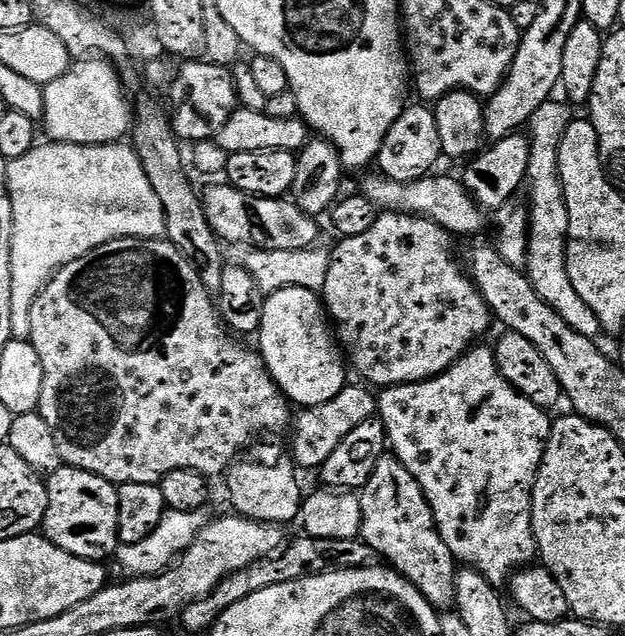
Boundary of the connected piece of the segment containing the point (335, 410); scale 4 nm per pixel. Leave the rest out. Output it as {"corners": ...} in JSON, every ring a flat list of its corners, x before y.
{"corners":[[350,383,343,390,339,390,339,394,335,394,335,398,331,398,331,402,319,402,319,406,301,408,298,416,296,413,291,424,294,456,292,459,298,465,301,463,305,468,320,469,321,464,327,462,327,458,331,458,331,453,339,446,339,442,343,442,343,438,347,438,347,434,351,434,351,430,355,430,362,422,374,419,378,415,378,397,372,396,368,392,368,390,370,391,368,387,357,384]]}

